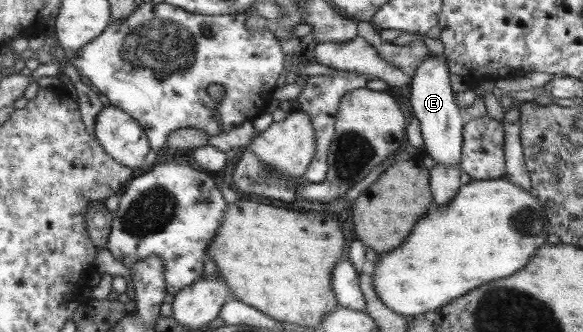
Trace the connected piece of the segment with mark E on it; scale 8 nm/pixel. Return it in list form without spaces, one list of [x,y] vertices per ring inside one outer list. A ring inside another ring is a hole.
[[[427,55],[411,77],[409,106],[419,121],[424,153],[437,165],[457,165],[460,162],[463,120],[449,85],[449,72],[443,56]]]

